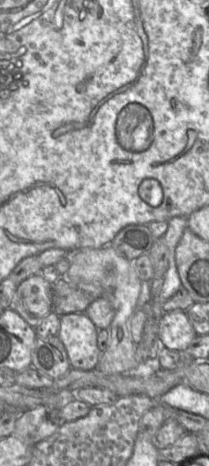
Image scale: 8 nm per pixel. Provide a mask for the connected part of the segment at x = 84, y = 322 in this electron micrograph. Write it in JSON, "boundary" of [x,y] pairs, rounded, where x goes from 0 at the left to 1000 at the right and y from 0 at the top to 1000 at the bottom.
{"boundary":[[[407,670],[287,678],[273,721],[316,749],[340,790],[426,796],[469,788],[488,760],[464,740],[469,710]]]}

